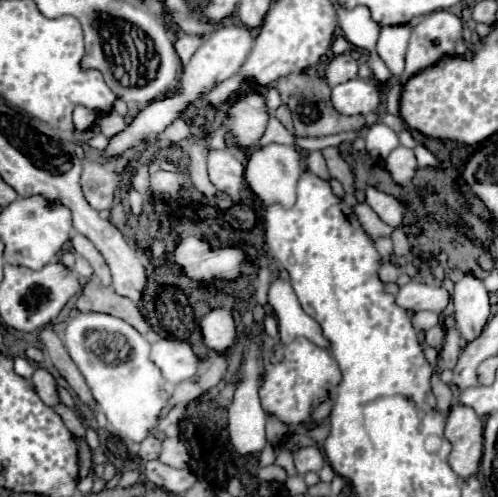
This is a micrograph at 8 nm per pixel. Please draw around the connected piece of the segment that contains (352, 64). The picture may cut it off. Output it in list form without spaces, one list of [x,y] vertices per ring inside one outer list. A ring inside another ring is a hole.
[[[348,53],[336,55],[330,63],[326,63],[322,73],[322,79],[328,83],[328,87],[334,87],[338,83],[350,81],[356,77],[358,77],[358,63]]]

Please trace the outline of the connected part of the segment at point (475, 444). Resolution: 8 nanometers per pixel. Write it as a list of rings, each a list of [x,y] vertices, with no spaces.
[[[458,389],[454,391],[454,405],[446,419],[446,439],[452,443],[452,453],[448,455],[450,467],[462,477],[468,479],[478,471],[482,459],[482,421],[472,413],[472,409],[464,409],[458,403]]]

